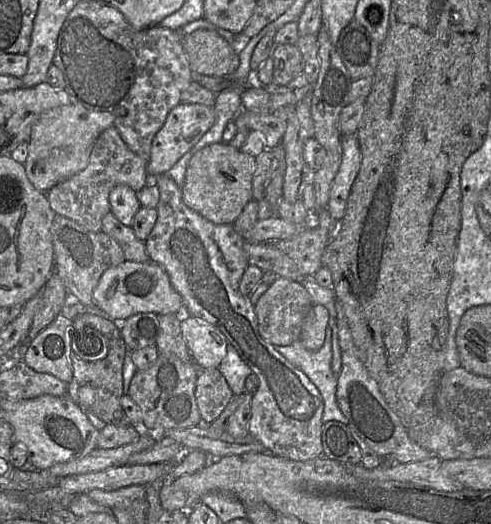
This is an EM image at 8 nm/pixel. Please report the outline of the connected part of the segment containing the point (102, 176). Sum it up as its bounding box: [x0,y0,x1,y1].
[47,125,150,232]

